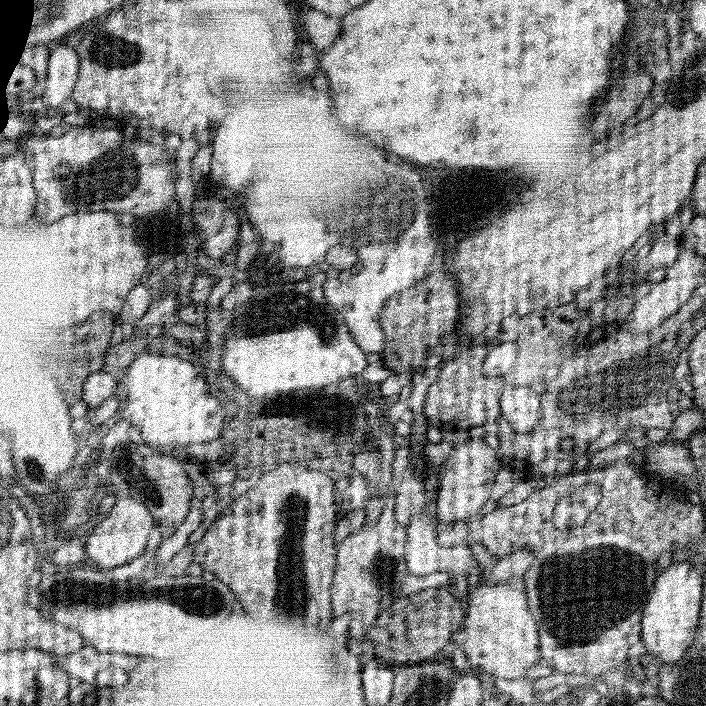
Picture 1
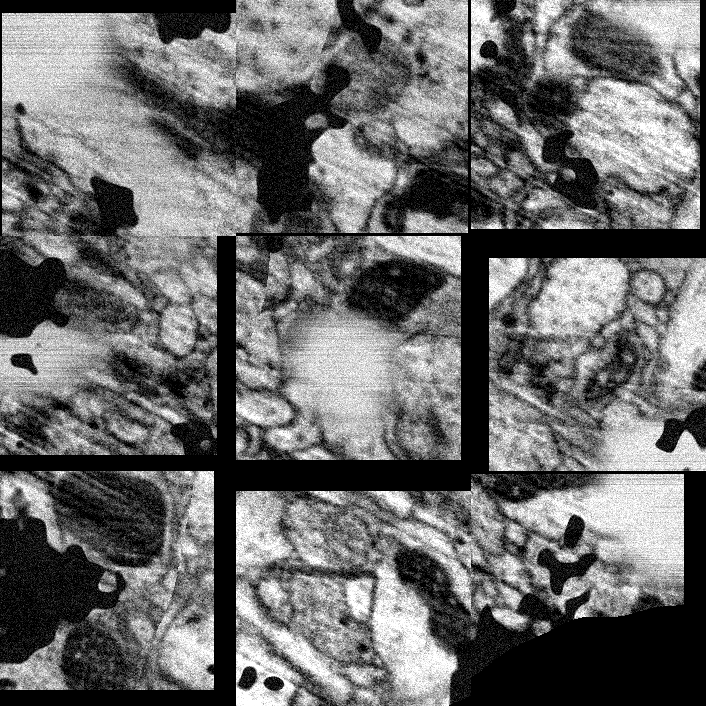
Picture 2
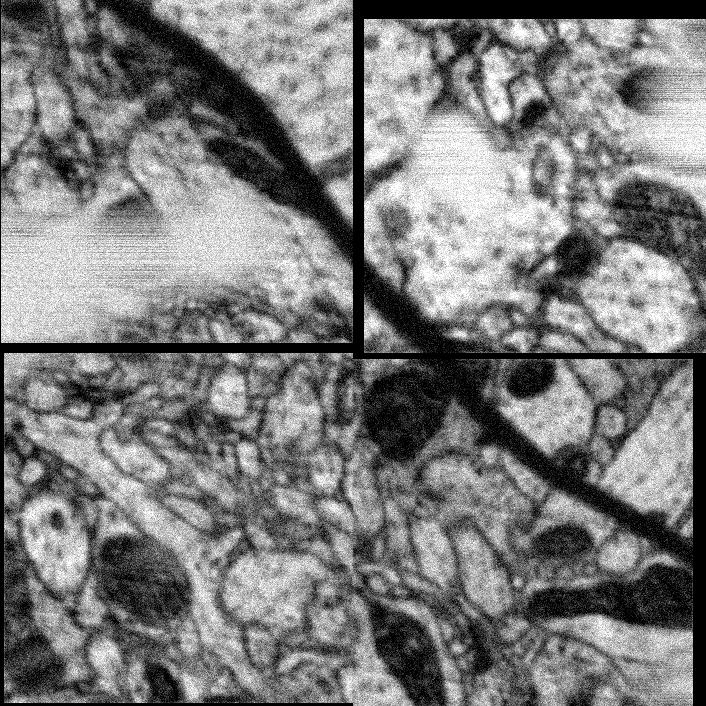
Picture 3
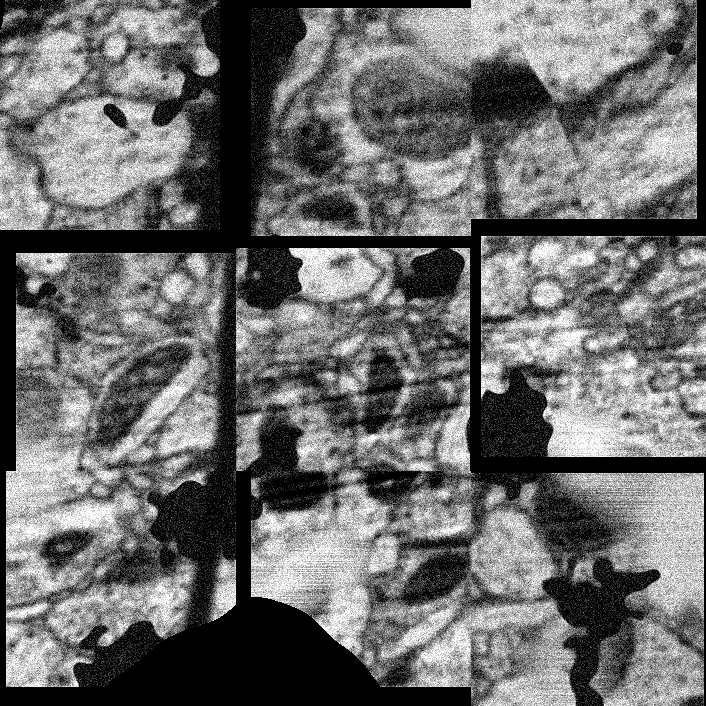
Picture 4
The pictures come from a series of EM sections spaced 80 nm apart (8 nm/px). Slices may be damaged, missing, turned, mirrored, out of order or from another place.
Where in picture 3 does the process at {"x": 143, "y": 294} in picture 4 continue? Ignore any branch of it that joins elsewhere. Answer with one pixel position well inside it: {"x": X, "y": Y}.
{"x": 647, "y": 367}

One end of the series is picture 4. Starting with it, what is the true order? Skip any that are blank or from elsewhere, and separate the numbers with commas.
4, 1, 2, 3

